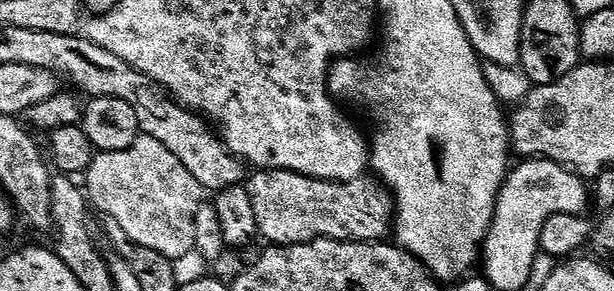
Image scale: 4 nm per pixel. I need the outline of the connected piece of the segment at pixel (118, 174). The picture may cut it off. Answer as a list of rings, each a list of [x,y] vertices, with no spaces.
[[[140,134],[127,151],[98,152],[85,179],[85,191],[94,210],[100,216],[113,217],[137,245],[156,250],[172,261],[194,248],[194,221],[204,188],[179,158],[152,135]]]

